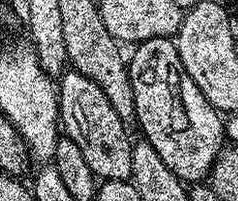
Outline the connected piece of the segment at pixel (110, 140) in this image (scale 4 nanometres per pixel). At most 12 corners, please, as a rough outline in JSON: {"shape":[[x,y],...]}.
{"shape":[[58,78],[60,125],[100,181],[131,178],[129,126],[94,79]]}

